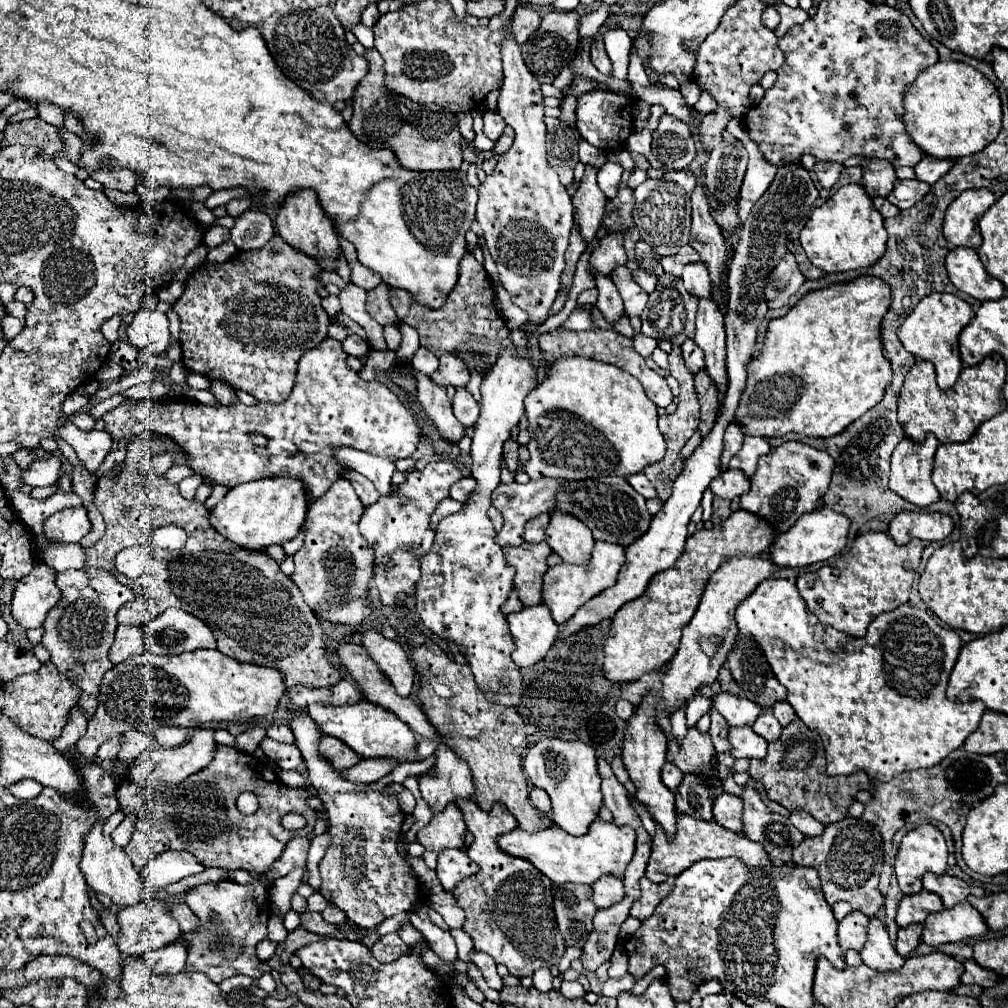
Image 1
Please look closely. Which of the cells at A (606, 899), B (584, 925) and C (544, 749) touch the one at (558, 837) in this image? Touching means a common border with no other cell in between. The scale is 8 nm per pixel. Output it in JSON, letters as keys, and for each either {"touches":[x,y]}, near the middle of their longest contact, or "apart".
{"A":{"touches":[607,874]},"B":{"touches":[572,882]},"C":{"touches":[570,833]}}

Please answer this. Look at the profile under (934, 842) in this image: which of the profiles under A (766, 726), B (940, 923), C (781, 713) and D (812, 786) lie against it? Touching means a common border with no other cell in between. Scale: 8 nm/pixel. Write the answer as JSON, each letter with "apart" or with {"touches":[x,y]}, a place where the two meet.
{"A":"apart","B":"apart","C":"apart","D":"apart"}

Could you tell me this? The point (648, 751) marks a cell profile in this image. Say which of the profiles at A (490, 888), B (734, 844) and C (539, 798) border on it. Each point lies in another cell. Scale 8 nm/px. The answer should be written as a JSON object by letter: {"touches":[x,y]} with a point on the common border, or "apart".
{"A":"apart","B":{"touches":[665,832]},"C":"apart"}

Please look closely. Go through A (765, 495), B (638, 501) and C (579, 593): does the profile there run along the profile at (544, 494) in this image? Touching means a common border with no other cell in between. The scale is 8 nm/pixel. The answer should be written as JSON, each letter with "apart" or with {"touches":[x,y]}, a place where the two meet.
{"A":"apart","B":{"touches":[554,495]},"C":"apart"}

